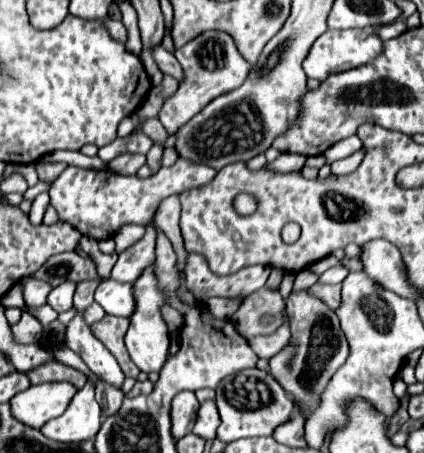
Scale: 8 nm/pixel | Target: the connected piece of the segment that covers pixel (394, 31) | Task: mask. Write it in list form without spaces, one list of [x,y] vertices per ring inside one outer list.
[[[397,20],[395,24],[387,24],[387,28],[375,28],[375,34],[381,34],[383,40],[391,40],[391,38],[401,36],[405,30],[407,30],[407,24]]]

